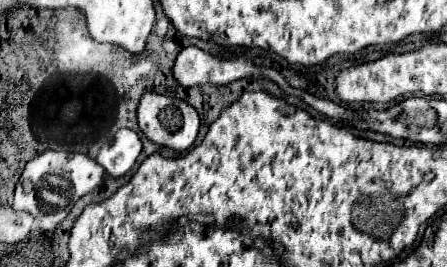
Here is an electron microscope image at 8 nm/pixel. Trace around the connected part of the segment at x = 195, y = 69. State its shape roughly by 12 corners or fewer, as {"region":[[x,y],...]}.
{"region":[[197,46],[179,52],[183,88],[257,76],[249,58],[219,58]]}

